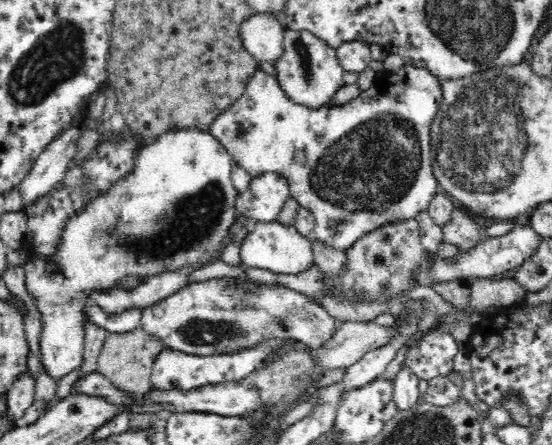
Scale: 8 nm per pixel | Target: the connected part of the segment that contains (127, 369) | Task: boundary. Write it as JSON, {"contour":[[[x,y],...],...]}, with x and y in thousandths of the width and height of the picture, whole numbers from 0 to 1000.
{"contour":[[[254,735],[236,746],[203,748],[190,762],[174,802],[174,834],[185,838],[216,879],[237,888],[257,885],[274,870],[274,843],[283,798],[299,778],[279,757],[266,753]]]}

